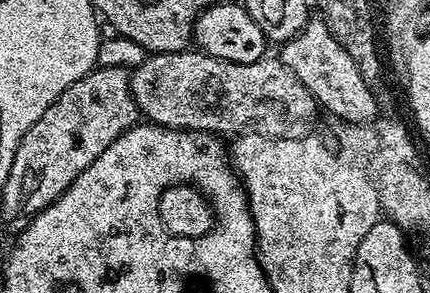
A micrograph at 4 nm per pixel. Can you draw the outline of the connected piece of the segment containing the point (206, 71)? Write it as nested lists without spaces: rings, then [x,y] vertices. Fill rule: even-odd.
[[[201,50],[160,52],[145,58],[147,60],[138,69],[133,69],[130,89],[138,104],[139,113],[144,114],[147,121],[166,128],[215,134],[242,134],[253,130],[265,132],[267,136],[292,136],[301,133],[305,129],[302,127],[320,112],[320,105],[308,90],[308,86],[304,86],[304,82],[300,82],[300,78],[292,74],[290,67],[281,58],[263,58],[251,64],[241,64],[212,58]]]

